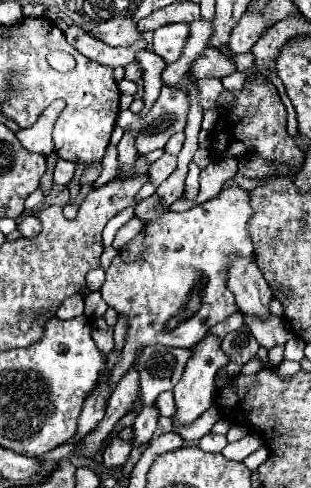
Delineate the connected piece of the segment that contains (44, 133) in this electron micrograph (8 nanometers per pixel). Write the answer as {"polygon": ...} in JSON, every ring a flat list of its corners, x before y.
{"polygon":[[56,100,43,111,34,125,17,133,16,137,26,150,45,156,54,151,52,129,64,106,64,101]]}

